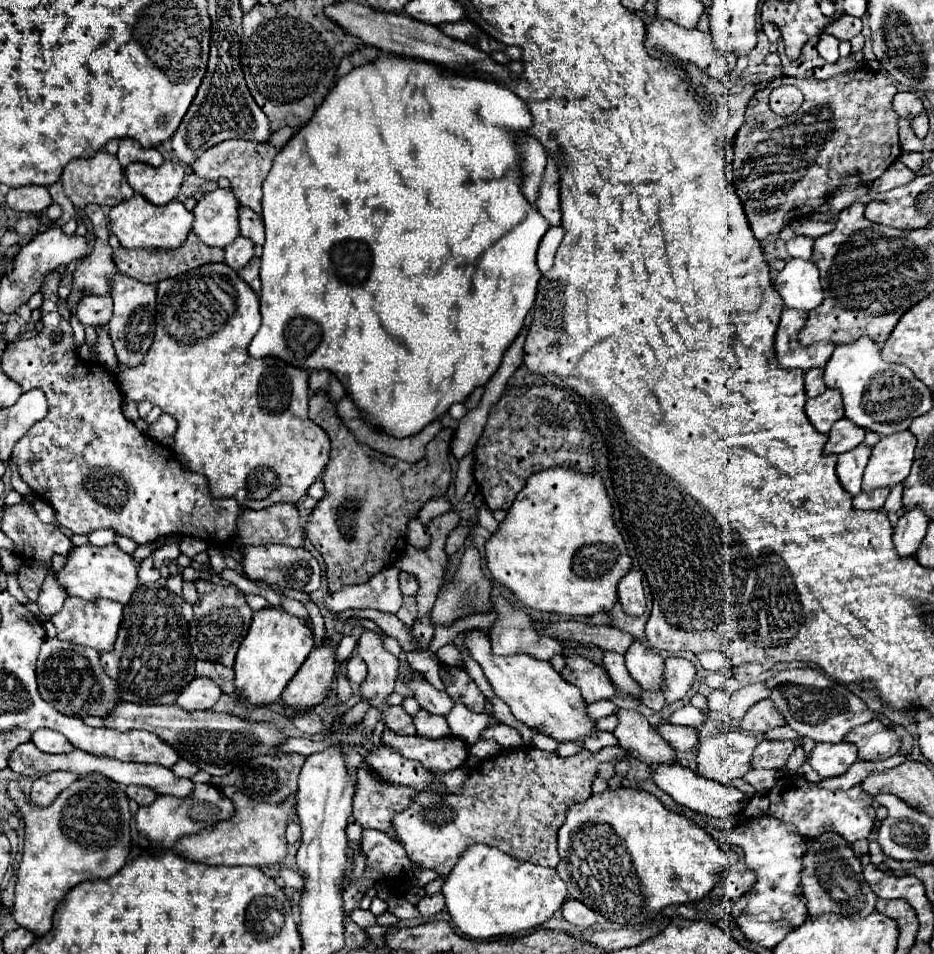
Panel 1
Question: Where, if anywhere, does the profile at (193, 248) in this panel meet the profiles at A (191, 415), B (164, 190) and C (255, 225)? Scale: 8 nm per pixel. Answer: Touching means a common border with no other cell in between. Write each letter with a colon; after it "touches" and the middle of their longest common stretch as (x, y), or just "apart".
A: touches (189, 270)
B: apart
C: apart

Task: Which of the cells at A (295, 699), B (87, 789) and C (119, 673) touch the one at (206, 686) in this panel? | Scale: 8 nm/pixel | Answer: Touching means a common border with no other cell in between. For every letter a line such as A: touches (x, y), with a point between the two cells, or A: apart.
A: apart
B: apart
C: touches (182, 689)

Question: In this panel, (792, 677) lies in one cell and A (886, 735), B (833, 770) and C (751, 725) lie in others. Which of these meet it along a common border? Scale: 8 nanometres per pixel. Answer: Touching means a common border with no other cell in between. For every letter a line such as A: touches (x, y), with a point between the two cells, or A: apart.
A: touches (868, 722)
B: touches (830, 742)
C: touches (778, 710)

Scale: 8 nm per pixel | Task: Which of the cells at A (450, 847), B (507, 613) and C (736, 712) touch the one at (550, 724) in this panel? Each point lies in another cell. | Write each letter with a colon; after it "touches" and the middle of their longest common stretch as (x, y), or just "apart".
A: touches (599, 750)
B: touches (512, 654)
C: apart

